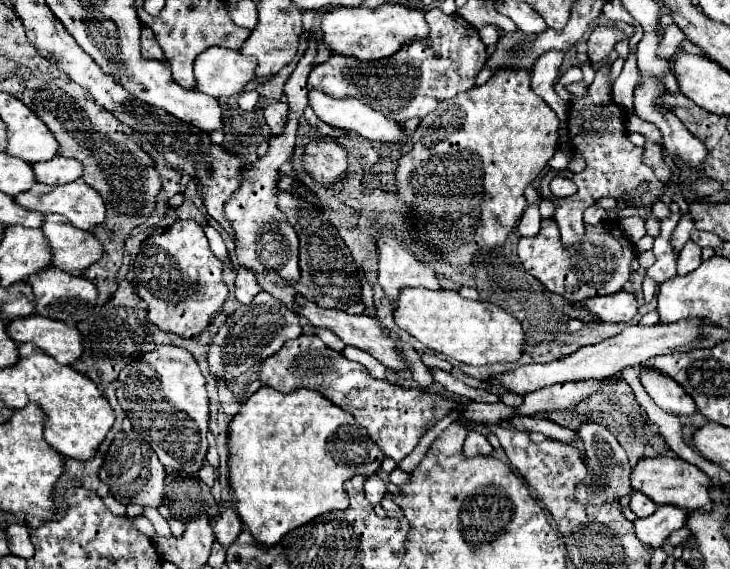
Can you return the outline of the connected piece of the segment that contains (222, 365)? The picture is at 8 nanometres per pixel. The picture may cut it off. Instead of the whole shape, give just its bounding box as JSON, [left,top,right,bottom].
[207,291,301,383]

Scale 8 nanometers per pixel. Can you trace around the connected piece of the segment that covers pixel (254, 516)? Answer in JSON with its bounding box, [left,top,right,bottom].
[229,387,383,545]

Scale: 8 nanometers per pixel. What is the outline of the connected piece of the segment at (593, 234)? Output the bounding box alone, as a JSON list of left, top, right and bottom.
[519,219,635,303]

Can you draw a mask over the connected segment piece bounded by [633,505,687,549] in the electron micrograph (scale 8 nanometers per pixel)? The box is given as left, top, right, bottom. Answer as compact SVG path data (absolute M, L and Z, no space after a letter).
M661 505L653 515L633 521L635 535L641 543L657 549L673 531L685 525L685 517L687 511L677 509L675 505Z

